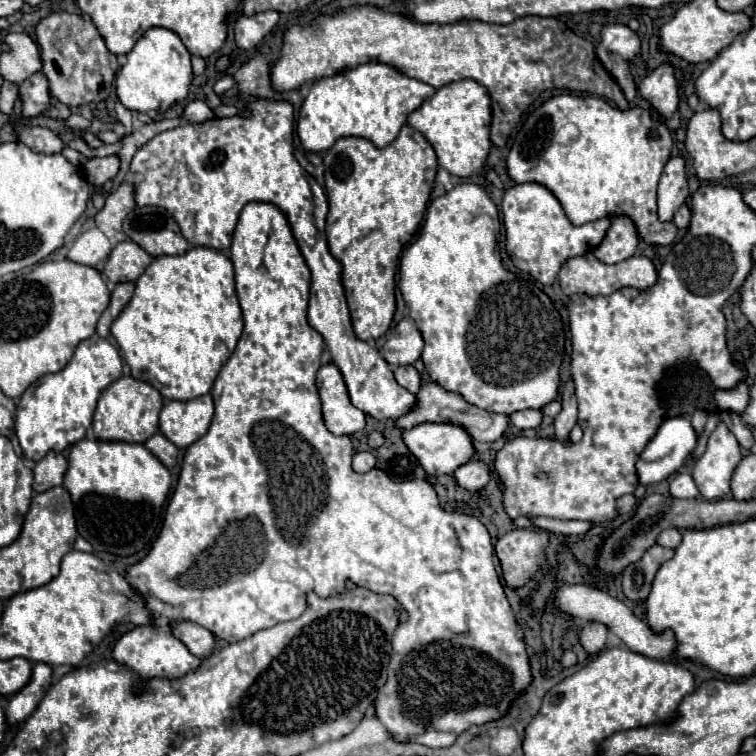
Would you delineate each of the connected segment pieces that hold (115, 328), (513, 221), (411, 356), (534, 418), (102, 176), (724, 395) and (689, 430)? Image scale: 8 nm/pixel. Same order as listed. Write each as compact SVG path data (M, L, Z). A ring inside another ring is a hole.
M207 246L189 248L179 256L155 258L135 282L131 304L127 304L111 326L111 334L125 352L125 362L131 366L131 376L151 382L165 400L191 400L209 392L221 368L231 358L241 330L243 320L235 296L233 262L225 252Z
M537 182L517 184L509 188L503 196L501 210L503 210L503 224L505 224L505 236L507 236L505 244L507 244L507 254L511 262L519 270L531 274L537 282L545 286L553 284L561 266L569 258L595 250L601 244L611 224L609 218L601 218L595 222L587 222L583 226L573 226L567 220L555 194Z
M403 318L399 324L395 324L395 328L389 330L387 342L381 348L381 356L391 366L407 366L421 356L421 350L421 332L415 328L415 322L411 318Z
M521 410L521 412L513 412L509 416L509 422L519 430L525 430L525 428L537 428L541 424L541 418L543 418L541 410Z
M117 154L105 156L105 158L91 158L83 166L85 178L91 184L105 184L107 180L115 178L115 174L117 174L117 162L119 162L119 156Z
M739 382L735 388L731 390L717 390L715 392L715 402L721 410L729 410L729 412L745 412L745 408L751 402L749 396L749 386L745 382Z
M677 416L665 420L637 460L639 482L647 486L667 480L685 464L695 444L697 434L687 418Z

